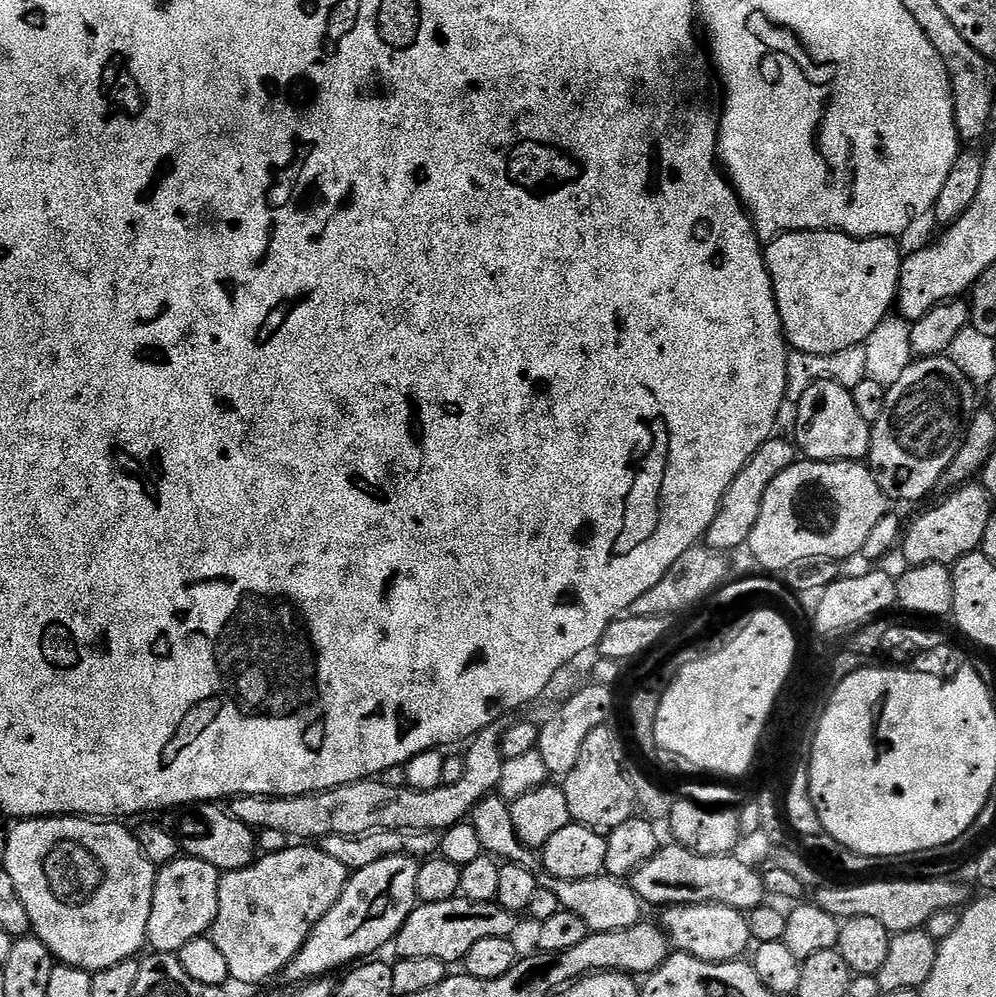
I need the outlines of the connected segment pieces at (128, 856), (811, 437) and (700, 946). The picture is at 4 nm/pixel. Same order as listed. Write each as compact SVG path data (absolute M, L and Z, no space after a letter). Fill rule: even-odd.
M42 816L39 818L24 818L13 828L7 829L6 858L2 861L3 871L14 878L14 886L18 886L18 898L22 898L22 906L26 906L26 914L30 914L31 931L51 950L53 957L59 963L69 964L75 968L84 968L93 973L106 970L123 960L131 960L136 951L145 947L148 939L148 923L150 922L150 906L154 902L154 886L156 885L157 865L152 864L142 854L142 846L138 846L133 829L123 828L120 822L105 822L100 818L85 818L82 816Z
M815 380L801 394L796 408L794 444L807 459L863 461L867 457L872 445L871 427L858 414L851 391L839 380Z
M681 904L667 907L660 918L661 927L668 934L671 943L677 949L702 962L725 964L741 959L753 943L749 917L739 908L725 904ZM749 944L749 948L748 948ZM748 948L748 949L747 949Z

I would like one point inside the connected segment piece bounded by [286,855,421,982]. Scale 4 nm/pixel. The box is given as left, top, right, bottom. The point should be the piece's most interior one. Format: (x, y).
(373, 907)

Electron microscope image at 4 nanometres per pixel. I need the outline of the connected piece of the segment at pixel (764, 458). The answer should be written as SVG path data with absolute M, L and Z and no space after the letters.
M787 439L767 440L764 447L734 478L734 482L730 482L720 503L718 514L708 527L706 544L718 552L727 554L733 553L734 548L743 549L754 530L754 522L758 522L758 514L762 514L762 498L766 498L766 490L770 486L770 482L774 482L774 478L779 474L781 468L797 463L797 460L797 449Z

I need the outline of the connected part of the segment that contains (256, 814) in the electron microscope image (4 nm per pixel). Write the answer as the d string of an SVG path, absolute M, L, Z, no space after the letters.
M497 722L483 728L478 735L473 736L467 745L468 752L463 753L466 770L462 779L453 784L441 784L432 790L416 790L407 786L401 788L387 788L376 778L356 780L352 784L343 784L325 792L311 792L305 796L237 796L231 801L230 811L238 822L242 822L253 830L278 830L278 834L287 836L296 842L308 842L311 836L323 838L325 836L364 836L367 832L381 832L382 830L430 830L443 833L456 824L465 823L471 817L474 806L486 797L493 795L500 784L500 779L506 776L506 761L500 753L500 739L505 725Z

